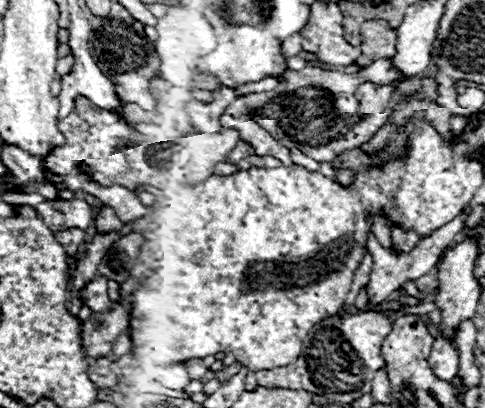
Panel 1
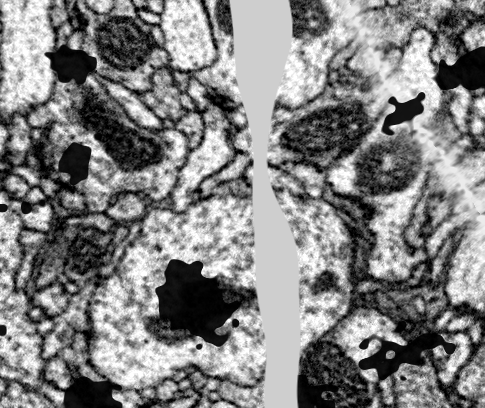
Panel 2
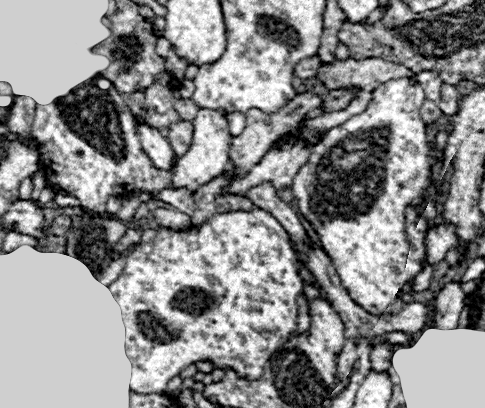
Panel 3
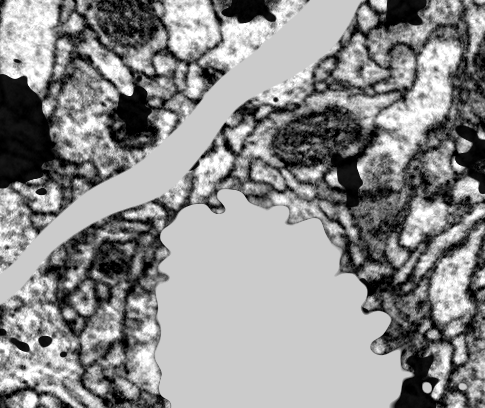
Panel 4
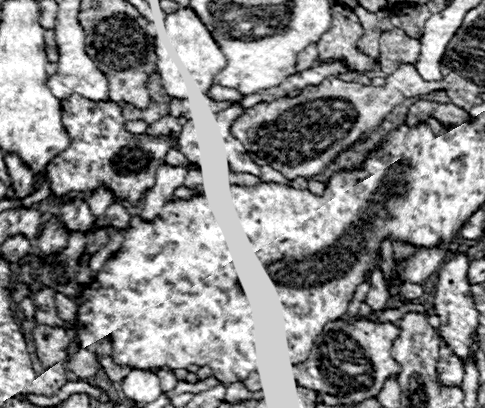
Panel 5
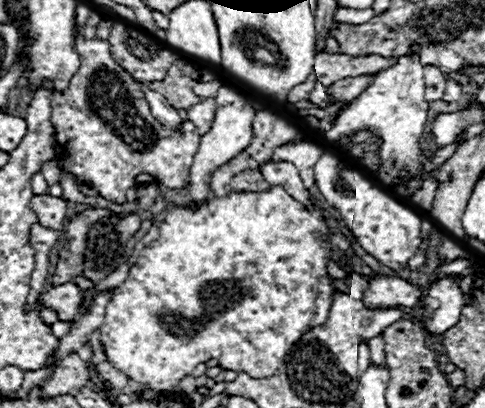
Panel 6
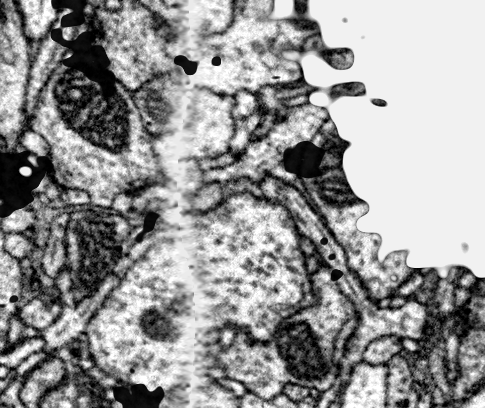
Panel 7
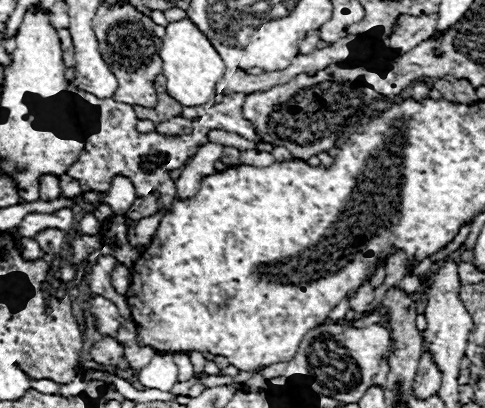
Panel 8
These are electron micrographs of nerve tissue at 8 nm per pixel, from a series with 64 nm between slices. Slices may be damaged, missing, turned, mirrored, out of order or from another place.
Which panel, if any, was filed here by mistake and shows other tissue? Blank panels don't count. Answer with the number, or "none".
none

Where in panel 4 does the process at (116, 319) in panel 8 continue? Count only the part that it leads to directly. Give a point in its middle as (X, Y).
(108, 326)

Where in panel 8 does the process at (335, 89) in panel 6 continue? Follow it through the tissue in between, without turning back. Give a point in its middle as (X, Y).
(411, 32)

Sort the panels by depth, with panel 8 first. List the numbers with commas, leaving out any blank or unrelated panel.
8, 5, 1, 4, 2, 6, 3, 7

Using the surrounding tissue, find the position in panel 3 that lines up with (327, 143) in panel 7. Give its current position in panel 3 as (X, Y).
(319, 166)

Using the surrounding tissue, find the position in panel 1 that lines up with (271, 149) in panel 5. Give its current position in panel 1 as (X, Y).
(293, 130)

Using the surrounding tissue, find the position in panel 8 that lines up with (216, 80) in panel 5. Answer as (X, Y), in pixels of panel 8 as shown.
(213, 87)

